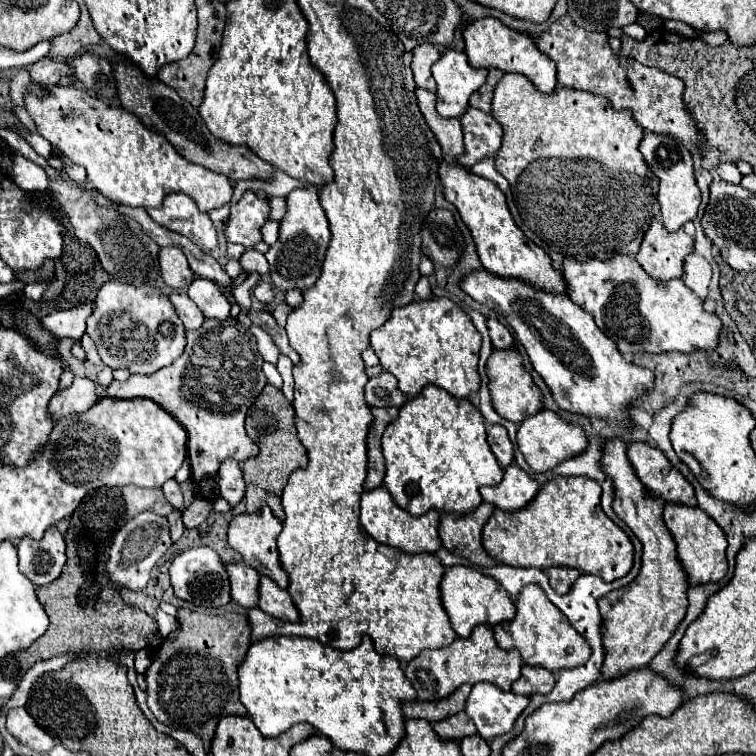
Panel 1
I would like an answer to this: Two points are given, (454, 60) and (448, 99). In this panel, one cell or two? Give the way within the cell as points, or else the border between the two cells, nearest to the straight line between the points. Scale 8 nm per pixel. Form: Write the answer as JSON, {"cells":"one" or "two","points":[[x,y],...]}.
{"cells":"one","points":[[442,78]]}

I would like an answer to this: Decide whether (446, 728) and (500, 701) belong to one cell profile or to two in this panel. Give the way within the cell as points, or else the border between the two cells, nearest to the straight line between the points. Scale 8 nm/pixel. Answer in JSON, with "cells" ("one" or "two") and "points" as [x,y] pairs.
{"cells":"two","points":[[465,709],[467,716],[471,718],[471,720],[475,723],[477,734]]}

